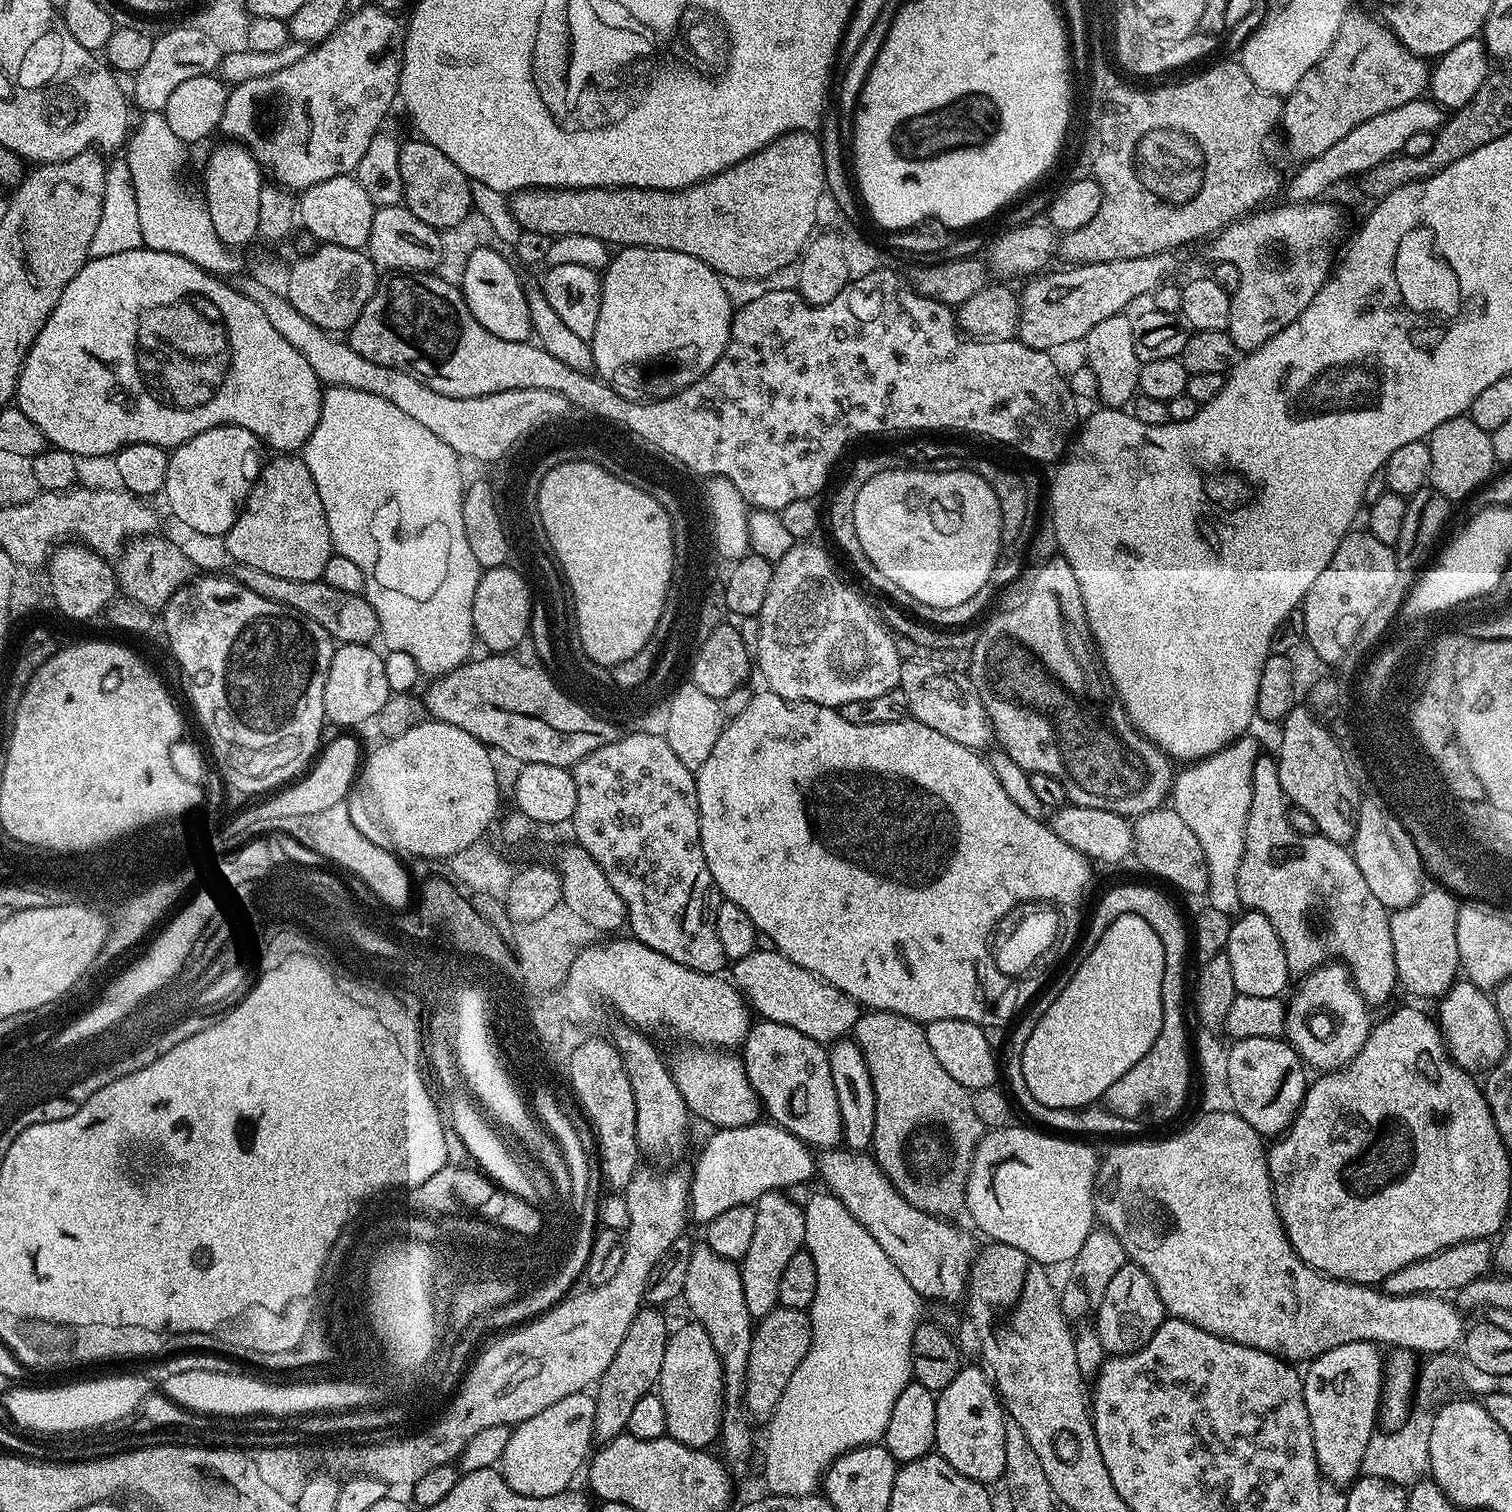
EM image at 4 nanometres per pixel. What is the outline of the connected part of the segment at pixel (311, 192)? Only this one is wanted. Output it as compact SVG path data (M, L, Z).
M351 175L326 178L318 186L303 189L298 196L298 220L320 244L337 244L363 249L370 238L370 222L374 205L366 198L366 190Z

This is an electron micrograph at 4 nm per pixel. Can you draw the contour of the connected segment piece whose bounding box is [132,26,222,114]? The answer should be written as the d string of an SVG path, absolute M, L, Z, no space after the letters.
M193 26L187 28L174 28L159 36L153 41L150 50L149 61L142 66L142 70L134 74L134 94L133 103L136 103L144 110L143 113L162 112L166 106L166 101L173 94L175 87L181 82L186 82L195 76L211 76L221 67L222 53L217 42L214 42L209 35L202 34L201 30Z

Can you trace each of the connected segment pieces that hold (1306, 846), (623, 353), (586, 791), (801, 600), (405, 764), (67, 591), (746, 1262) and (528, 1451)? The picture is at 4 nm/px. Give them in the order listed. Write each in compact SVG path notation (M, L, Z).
M1262 754L1254 762L1252 801L1244 827L1244 857L1238 866L1236 889L1245 909L1261 912L1270 918L1270 926L1274 926L1282 942L1282 950L1286 950L1289 973L1307 974L1322 964L1335 960L1343 962L1356 981L1361 998L1369 1006L1386 1003L1392 990L1397 989L1389 909L1384 908L1378 898L1374 898L1351 851L1345 845L1335 844L1333 840L1327 840L1319 834L1307 836L1294 830L1290 819L1290 804L1285 799L1282 782L1278 782L1276 756L1272 754Z
M621 247L617 256L609 259L608 267L603 269L602 283L600 286L600 309L598 310L598 326L594 326L594 334L591 338L592 363L594 372L605 384L611 384L617 392L631 394L636 398L651 398L662 400L671 396L673 392L690 384L696 384L718 362L728 345L728 339L732 333L732 318L734 315L734 303L728 297L724 289L725 281L720 273L715 272L706 262L698 258L690 258L690 254L678 254L678 250L662 250L661 248L629 248Z
M632 731L594 750L594 754L586 754L570 771L578 792L570 829L576 835L575 843L594 858L626 906L627 931L632 931L629 933L634 939L650 946L650 950L658 950L658 954L666 954L666 958L690 970L719 973L726 957L716 929L718 893L710 866L706 866L706 854L702 854L693 769L682 766L663 735Z
M796 542L781 560L775 561L772 570L770 590L766 593L766 602L762 602L762 610L759 614L761 630L758 633L758 644L754 651L754 664L764 675L767 691L778 694L787 700L805 700L821 704L827 708L839 710L846 702L858 702L858 698L874 698L878 694L886 694L886 690L897 687L900 682L901 659L896 649L896 641L893 633L879 615L872 613L872 608L852 588L847 588L840 581L838 573L832 569L832 560L820 548L815 548L812 542Z
M428 718L424 723L414 726L414 730L406 730L406 734L402 734L402 738L383 741L379 746L381 748L374 749L369 756L367 753L362 764L362 780L364 776L364 784L376 800L380 820L388 827L389 834L396 839L401 853L410 852L414 856L425 856L428 860L440 860L443 856L456 856L459 852L466 851L471 844L476 844L483 838L484 831L491 826L492 819L495 818L496 811L500 808L500 784L496 781L496 768L492 765L493 753L485 745L470 734L466 734L466 730L458 730L458 726L450 726L441 720Z
M61 547L47 561L48 580L52 583L52 600L66 619L92 620L96 615L99 617L108 604L118 596L117 569L92 549L75 547Z
M783 1191L762 1194L754 1203L754 1238L750 1241L750 1250L746 1250L744 1259L739 1261L742 1278L742 1295L746 1297L746 1310L754 1318L770 1314L779 1305L778 1282L794 1254L804 1248L806 1222L804 1209L795 1204Z
M575 1392L567 1395L559 1402L554 1402L541 1414L526 1419L511 1429L508 1444L504 1448L500 1461L500 1473L512 1492L522 1494L523 1497L552 1497L554 1494L567 1491L576 1472L583 1467L589 1455L594 1438L594 1396L589 1393Z

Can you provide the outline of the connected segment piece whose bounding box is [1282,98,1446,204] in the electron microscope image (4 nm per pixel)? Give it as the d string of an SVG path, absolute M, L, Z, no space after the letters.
M1431 98L1411 100L1406 102L1406 106L1394 106L1394 110L1374 114L1374 118L1366 118L1362 126L1354 126L1354 130L1350 130L1346 138L1338 138L1338 142L1334 142L1334 146L1330 146L1330 150L1326 150L1321 156L1303 161L1299 165L1300 169L1283 185L1283 199L1289 204L1307 204L1309 200L1319 200L1331 184L1336 184L1347 176L1359 177L1384 160L1403 153L1406 141L1413 134L1435 133L1445 119L1445 109Z

